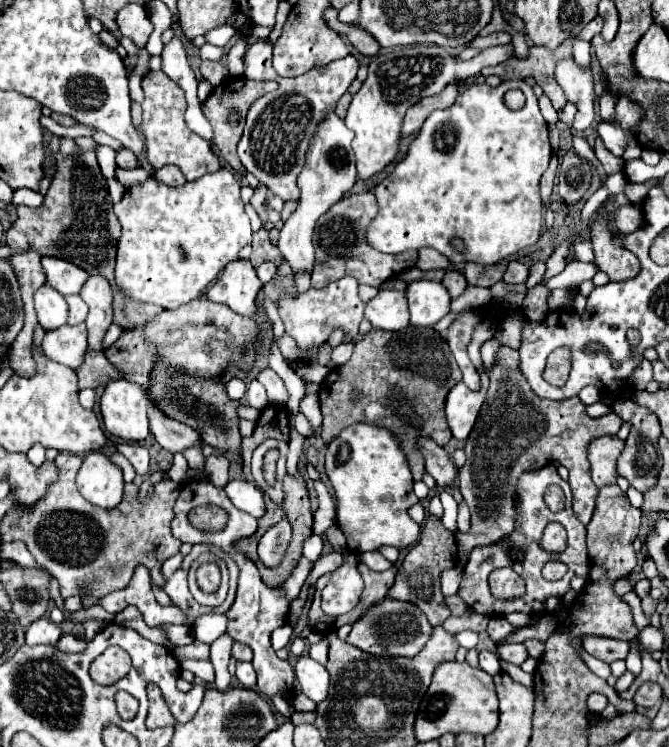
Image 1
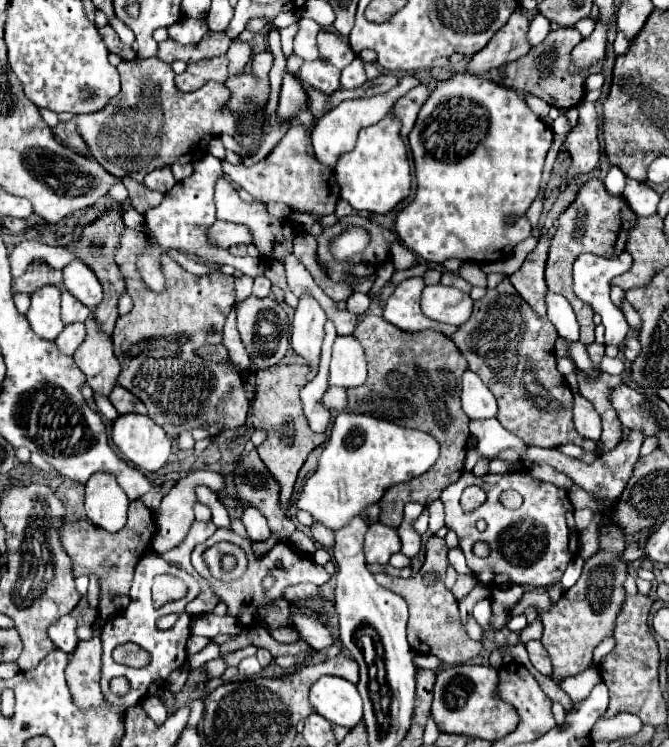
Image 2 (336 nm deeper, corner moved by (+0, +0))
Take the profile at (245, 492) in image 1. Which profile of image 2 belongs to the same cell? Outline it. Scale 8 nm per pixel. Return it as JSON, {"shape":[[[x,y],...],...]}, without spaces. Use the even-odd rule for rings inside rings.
{"shape":[[[255,507],[245,509],[241,521],[247,527],[247,533],[253,541],[267,541],[271,537],[271,531],[267,527],[267,519],[261,515],[259,509],[255,509]]]}

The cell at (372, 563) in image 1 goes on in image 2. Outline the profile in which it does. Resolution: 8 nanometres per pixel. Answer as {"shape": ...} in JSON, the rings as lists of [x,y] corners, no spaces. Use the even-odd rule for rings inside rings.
{"shape":[[[371,523],[365,533],[365,559],[367,563],[389,563],[393,553],[401,551],[397,529],[383,523]]]}

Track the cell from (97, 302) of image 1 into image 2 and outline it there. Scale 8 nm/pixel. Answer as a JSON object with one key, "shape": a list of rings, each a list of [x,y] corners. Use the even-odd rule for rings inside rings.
{"shape":[[[89,317],[85,325],[87,337],[73,359],[83,371],[85,383],[93,389],[93,395],[109,397],[119,377],[119,363],[113,355],[113,343],[109,335],[97,331],[97,323],[93,323],[93,317]]]}

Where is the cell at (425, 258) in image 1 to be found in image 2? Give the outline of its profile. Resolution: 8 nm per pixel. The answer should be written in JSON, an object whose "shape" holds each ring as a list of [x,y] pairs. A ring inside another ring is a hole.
{"shape":[[[411,277],[411,279],[401,281],[397,285],[397,289],[393,291],[393,295],[387,299],[383,317],[389,323],[393,323],[399,329],[409,331],[409,333],[435,329],[435,331],[441,331],[443,335],[451,335],[455,329],[453,325],[437,323],[437,321],[433,321],[421,313],[419,297],[421,297],[423,287],[425,287],[425,283],[421,277]]]}

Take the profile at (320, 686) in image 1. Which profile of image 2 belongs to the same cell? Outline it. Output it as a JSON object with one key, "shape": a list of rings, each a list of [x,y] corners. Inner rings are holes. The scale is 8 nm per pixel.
{"shape":[[[321,677],[311,687],[311,705],[319,715],[335,725],[353,729],[363,719],[363,703],[353,683],[337,677]]]}

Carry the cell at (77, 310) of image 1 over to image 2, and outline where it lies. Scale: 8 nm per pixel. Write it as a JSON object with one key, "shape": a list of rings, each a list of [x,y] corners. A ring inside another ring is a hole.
{"shape":[[[63,289],[61,291],[61,315],[65,323],[75,323],[75,321],[85,321],[91,315],[91,311],[81,301],[77,301],[67,289]]]}

